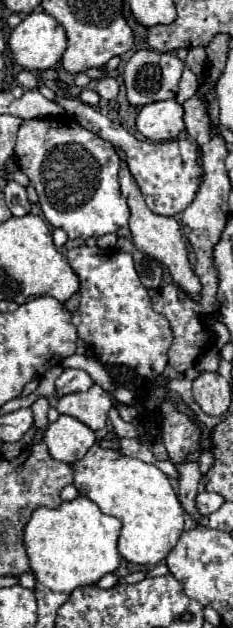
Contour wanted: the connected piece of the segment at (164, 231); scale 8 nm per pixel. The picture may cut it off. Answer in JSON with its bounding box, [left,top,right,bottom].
[114,146,200,298]

